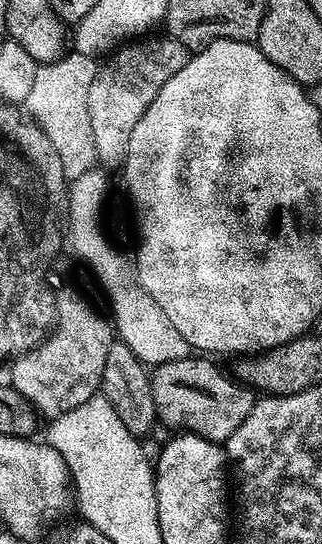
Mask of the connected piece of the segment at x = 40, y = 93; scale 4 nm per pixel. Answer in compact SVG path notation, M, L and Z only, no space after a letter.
M75 50L49 64L39 65L35 72L32 88L22 105L28 118L36 124L40 131L46 134L46 138L52 143L53 152L56 152L56 159L60 160L60 179L63 181L68 180L68 170L66 168L70 164L76 164L76 168L80 168L84 164L78 164L78 158L82 162L86 158L86 162L88 162L88 160L92 160L90 159L90 152L96 152L90 150L90 141L93 140L93 134L88 132L90 124L86 124L86 119L89 118L89 114L84 114L84 109L88 107L88 88L96 76L97 67L97 61L93 57L82 55Z

